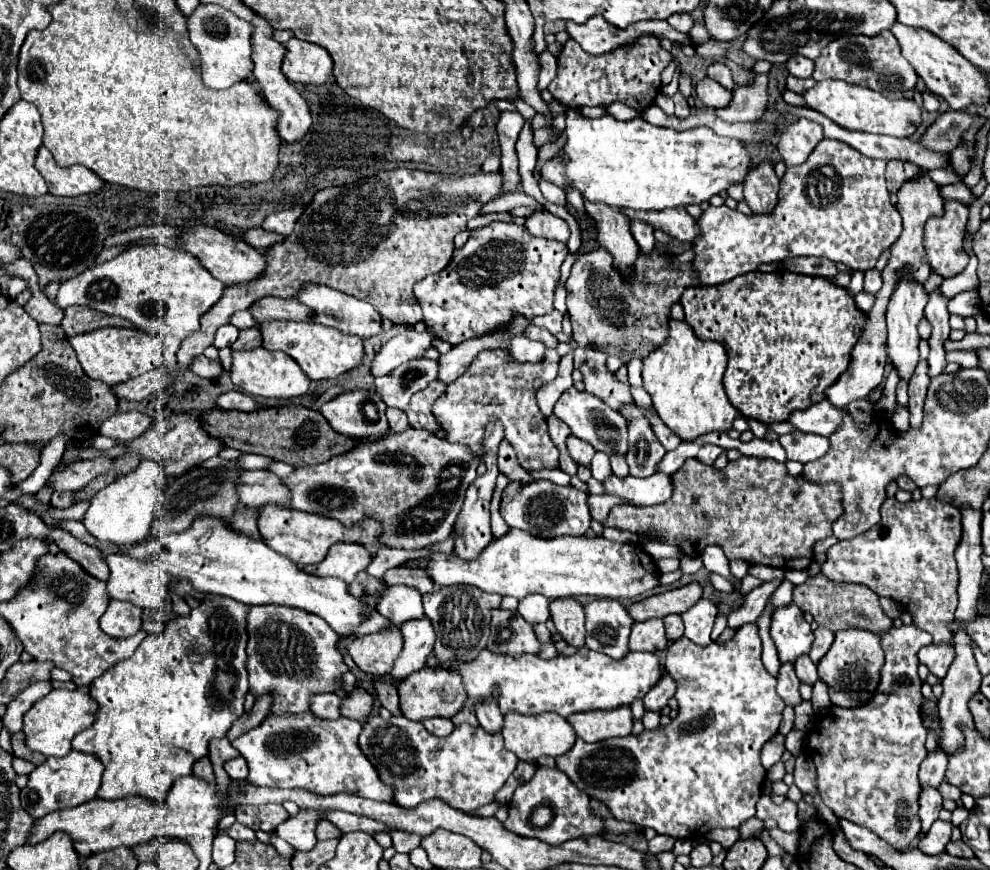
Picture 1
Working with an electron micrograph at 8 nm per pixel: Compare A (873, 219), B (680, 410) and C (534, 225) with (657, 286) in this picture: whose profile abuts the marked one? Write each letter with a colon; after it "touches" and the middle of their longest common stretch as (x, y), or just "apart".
A: touches (694, 272)
B: touches (664, 339)
C: apart

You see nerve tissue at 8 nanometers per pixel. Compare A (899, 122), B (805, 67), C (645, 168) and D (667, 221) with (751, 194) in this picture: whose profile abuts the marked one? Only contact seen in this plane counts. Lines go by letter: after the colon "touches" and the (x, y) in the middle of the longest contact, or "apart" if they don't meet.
A: apart
B: apart
C: touches (746, 173)
D: apart

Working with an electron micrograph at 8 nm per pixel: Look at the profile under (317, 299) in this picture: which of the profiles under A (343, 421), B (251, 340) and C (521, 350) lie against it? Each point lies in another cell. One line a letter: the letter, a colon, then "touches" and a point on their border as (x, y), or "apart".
A: apart
B: apart
C: apart

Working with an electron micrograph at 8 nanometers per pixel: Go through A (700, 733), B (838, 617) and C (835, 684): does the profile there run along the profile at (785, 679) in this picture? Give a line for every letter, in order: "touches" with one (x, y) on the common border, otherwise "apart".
A: touches (778, 693)
B: apart
C: apart

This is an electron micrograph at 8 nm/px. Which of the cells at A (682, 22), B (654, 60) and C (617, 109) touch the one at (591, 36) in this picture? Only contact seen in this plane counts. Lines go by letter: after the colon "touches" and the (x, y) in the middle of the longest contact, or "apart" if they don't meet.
A: touches (675, 28)
B: touches (612, 49)
C: apart

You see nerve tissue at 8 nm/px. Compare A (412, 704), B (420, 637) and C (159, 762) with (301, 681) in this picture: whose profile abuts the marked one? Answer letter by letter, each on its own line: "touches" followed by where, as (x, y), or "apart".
A: apart
B: apart
C: touches (246, 649)

